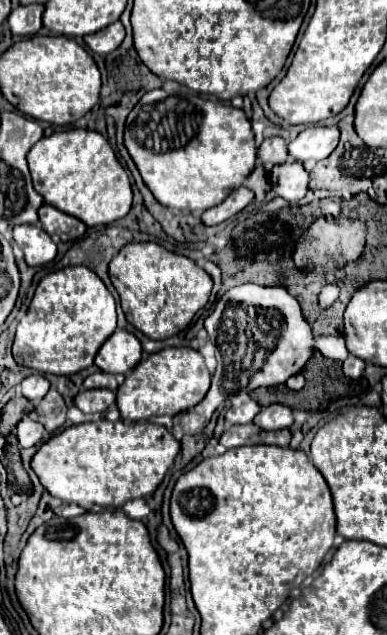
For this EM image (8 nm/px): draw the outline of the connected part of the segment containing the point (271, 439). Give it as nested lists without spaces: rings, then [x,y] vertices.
[[[253,423],[233,425],[219,439],[219,443],[227,449],[241,447],[241,445],[279,445],[279,447],[287,447],[289,441],[291,441],[291,431],[289,429],[263,431]]]

